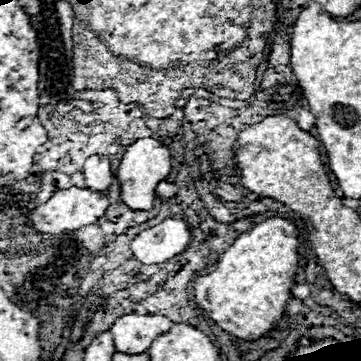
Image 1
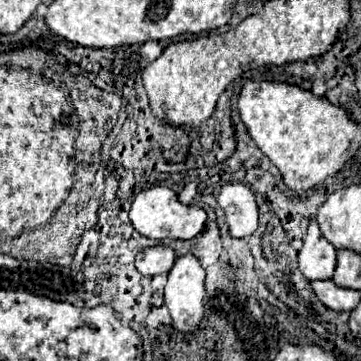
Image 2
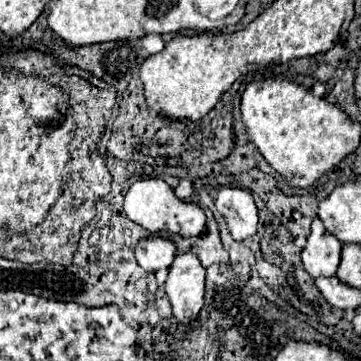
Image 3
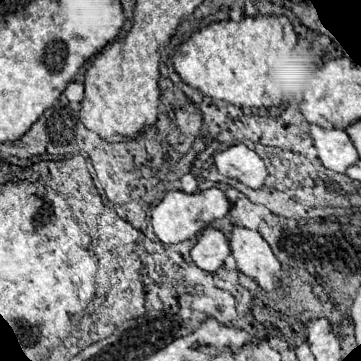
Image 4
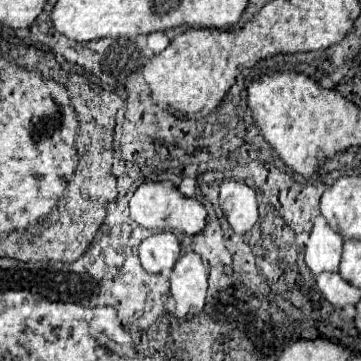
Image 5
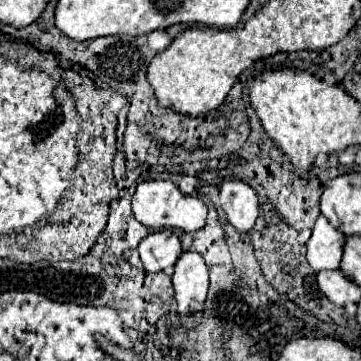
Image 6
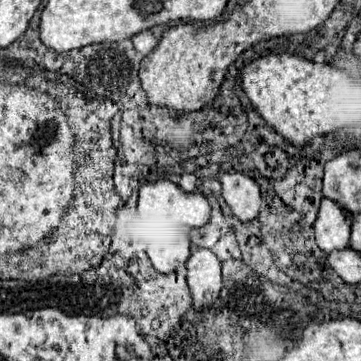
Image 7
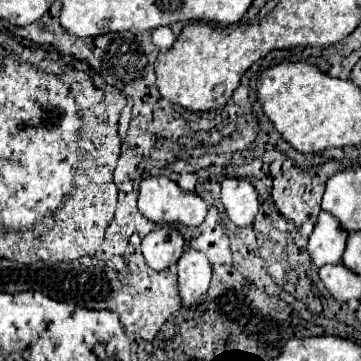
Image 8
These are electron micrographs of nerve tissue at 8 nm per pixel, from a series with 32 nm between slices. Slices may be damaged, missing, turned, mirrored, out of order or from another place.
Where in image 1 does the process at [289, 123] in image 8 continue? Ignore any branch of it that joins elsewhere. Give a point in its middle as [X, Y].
[246, 295]

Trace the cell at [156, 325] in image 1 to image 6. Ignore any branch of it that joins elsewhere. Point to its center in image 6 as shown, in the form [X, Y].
[325, 247]

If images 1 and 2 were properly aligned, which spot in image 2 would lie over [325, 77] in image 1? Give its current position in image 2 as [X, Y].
[115, 21]

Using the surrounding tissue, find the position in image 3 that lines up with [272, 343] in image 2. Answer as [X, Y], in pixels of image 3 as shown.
[273, 340]

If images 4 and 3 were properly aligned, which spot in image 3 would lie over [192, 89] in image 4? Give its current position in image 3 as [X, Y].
[244, 120]

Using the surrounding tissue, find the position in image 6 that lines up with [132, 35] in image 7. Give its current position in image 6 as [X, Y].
[149, 30]

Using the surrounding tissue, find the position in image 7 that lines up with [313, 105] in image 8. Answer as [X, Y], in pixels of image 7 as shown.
[303, 90]

